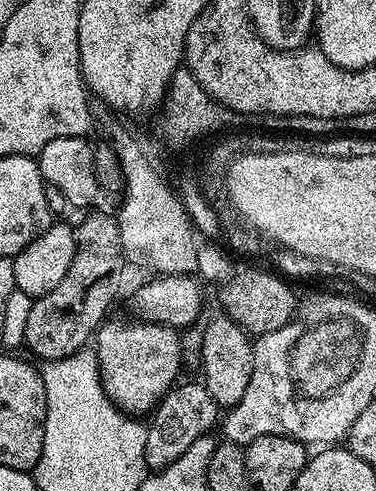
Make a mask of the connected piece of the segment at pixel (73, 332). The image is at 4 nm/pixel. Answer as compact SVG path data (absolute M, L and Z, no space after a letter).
M114 214L91 215L77 227L77 242L73 263L53 293L34 300L23 323L23 339L39 361L60 359L72 355L92 342L101 324L108 318L107 310L119 295L123 283L125 258Z

